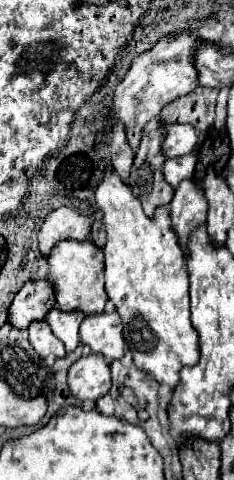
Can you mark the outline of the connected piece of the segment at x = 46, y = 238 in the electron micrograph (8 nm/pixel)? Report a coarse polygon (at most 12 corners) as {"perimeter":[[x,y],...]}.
{"perimeter":[[73,207],[51,211],[39,231],[47,257],[63,239],[87,239],[91,221]]}

